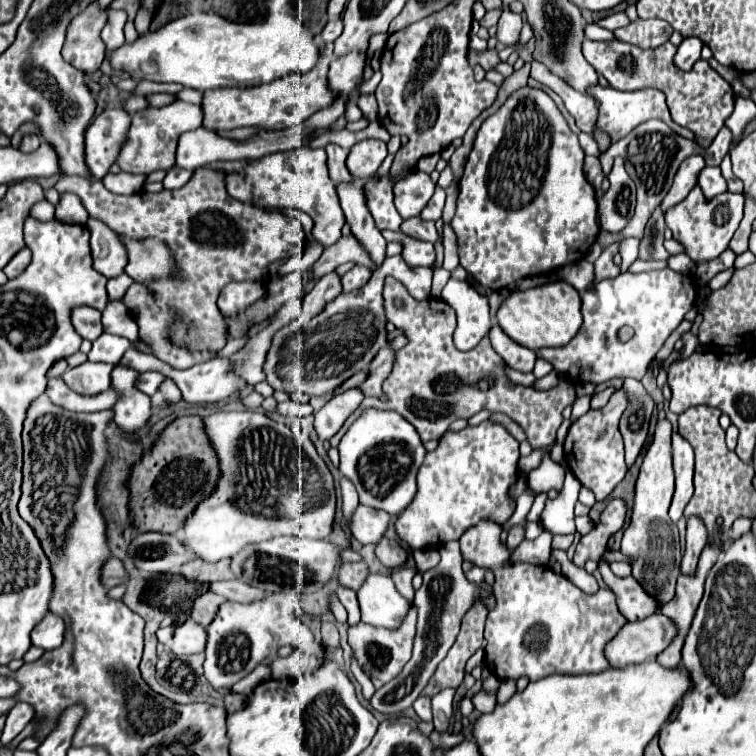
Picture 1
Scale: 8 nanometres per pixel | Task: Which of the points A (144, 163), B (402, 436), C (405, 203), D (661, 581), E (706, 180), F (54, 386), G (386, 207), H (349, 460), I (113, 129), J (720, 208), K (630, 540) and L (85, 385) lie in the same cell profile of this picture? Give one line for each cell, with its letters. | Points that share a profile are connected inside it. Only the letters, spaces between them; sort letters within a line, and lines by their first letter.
A
B H
C
D K
E
F
G
I
J
L

